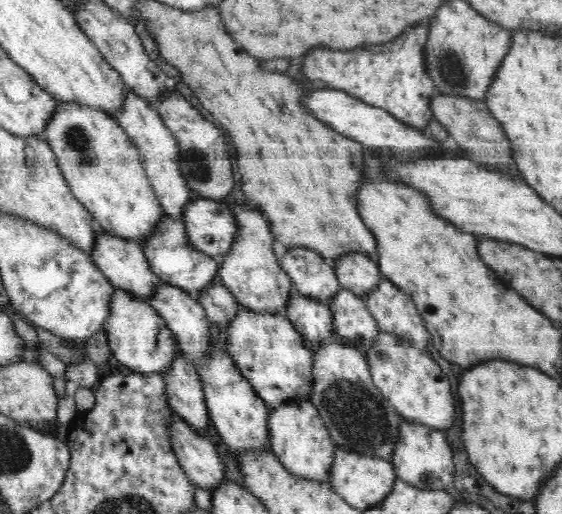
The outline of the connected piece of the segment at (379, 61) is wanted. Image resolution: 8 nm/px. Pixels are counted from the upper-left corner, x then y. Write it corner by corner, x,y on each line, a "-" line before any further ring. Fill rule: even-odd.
416,25
406,29
394,41
382,45
364,45
352,51
334,51
326,47
312,49
304,57
304,75
310,81
322,81
320,86
345,91
364,103
385,108
396,119
412,127
427,127
433,118
430,100
436,89
424,67
422,47
426,45
426,35
428,27

